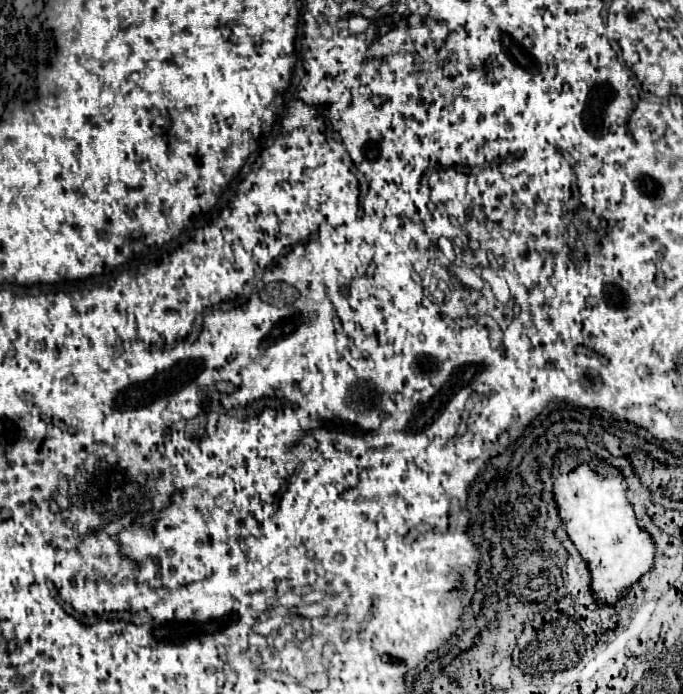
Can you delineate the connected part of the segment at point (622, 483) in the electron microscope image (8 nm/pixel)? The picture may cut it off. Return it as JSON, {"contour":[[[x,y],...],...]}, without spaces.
{"contour":[[[565,452],[555,454],[551,470],[553,498],[557,502],[561,524],[589,566],[589,588],[595,604],[615,606],[617,600],[629,594],[631,586],[637,584],[641,576],[655,568],[657,544],[647,528],[639,524],[639,518],[627,498],[627,480],[619,470],[613,480],[605,480],[589,466],[589,462],[583,462],[563,474],[559,468],[563,456]]]}

